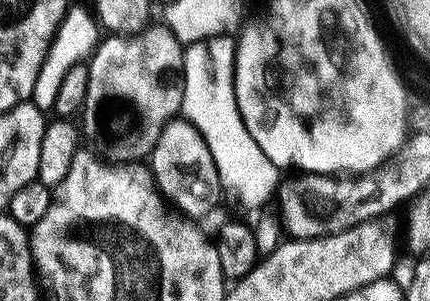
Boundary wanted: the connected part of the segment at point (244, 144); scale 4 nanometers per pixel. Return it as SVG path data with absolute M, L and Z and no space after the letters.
M233 35L213 36L210 40L201 40L195 44L185 45L182 58L182 77L184 78L184 98L181 115L202 135L208 150L212 150L212 162L216 162L216 170L220 174L223 193L234 200L242 208L265 209L265 204L275 199L280 183L280 170L256 146L256 138L248 134L248 126L244 126L244 118L240 118L240 110L236 106L236 90L234 89L234 49L236 40Z

